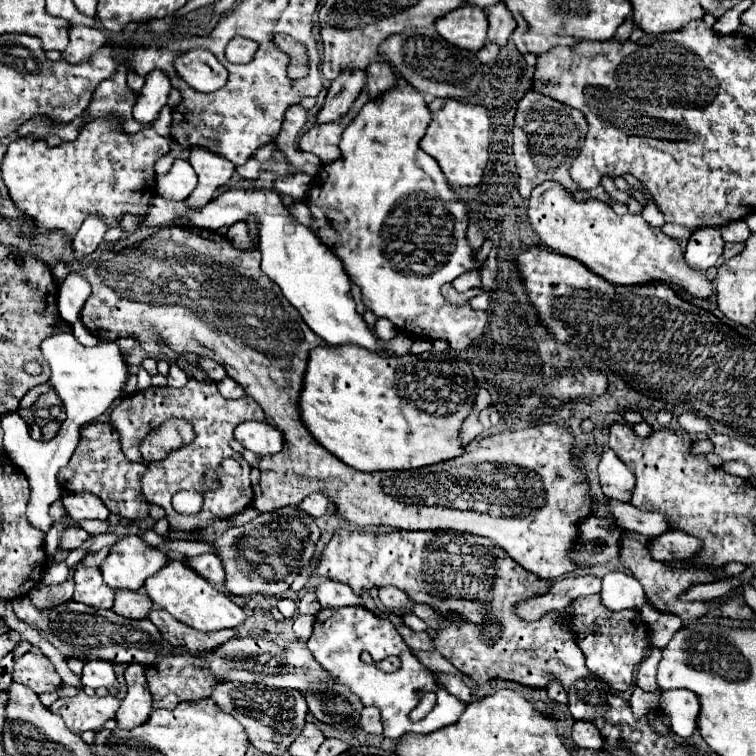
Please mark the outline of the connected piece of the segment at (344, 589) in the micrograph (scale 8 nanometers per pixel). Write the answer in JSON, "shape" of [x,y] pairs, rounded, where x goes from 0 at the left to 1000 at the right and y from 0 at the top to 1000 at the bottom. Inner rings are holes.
{"shape":[[[425,770],[417,780],[419,796],[425,804],[454,804],[454,802],[480,802],[478,794],[472,794],[470,783],[451,770]]]}

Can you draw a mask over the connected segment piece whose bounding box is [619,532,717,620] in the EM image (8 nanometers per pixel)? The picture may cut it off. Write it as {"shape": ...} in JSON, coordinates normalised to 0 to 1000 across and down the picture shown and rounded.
{"shape":[[[832,704],[829,722],[824,722],[824,733],[819,733],[819,735],[821,735],[821,746],[829,754],[835,754],[835,759],[848,770],[848,775],[853,780],[853,788],[866,807],[880,810],[880,812],[893,812],[901,820],[919,820],[919,817],[933,815],[933,810],[935,810],[933,796],[898,796],[898,786],[911,780],[917,772],[946,770],[948,767],[946,759],[940,759],[935,754],[927,754],[927,751],[888,751],[888,749],[880,749],[877,743],[864,741],[864,735],[858,733],[856,709],[848,709],[848,706],[840,706],[840,704]]]}

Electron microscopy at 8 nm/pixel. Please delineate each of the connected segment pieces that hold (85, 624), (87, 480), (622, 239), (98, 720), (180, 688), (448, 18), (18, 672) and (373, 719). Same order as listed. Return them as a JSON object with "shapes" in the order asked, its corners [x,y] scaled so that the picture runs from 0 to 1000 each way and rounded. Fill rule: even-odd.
{"shapes":[[[[25,788],[25,794],[15,794],[20,812],[54,833],[54,841],[62,844],[78,862],[86,868],[110,868],[115,873],[142,873],[142,876],[163,876],[163,878],[200,878],[205,868],[216,868],[221,862],[221,849],[210,844],[210,833],[200,825],[200,820],[168,820],[149,807],[123,807],[120,802],[104,796],[86,796],[65,807],[52,807],[41,799],[38,788]]],[[[120,558],[107,571],[104,590],[99,593],[86,622],[75,627],[78,640],[89,651],[120,651],[136,661],[147,680],[160,683],[163,688],[187,688],[197,680],[197,667],[189,661],[184,635],[192,624],[189,611],[173,611],[160,598],[160,585],[152,563],[147,558]]],[[[718,241],[705,249],[697,283],[713,317],[726,331],[766,344],[782,360],[813,378],[851,378],[858,373],[874,373],[888,381],[901,381],[917,394],[938,397],[946,389],[943,370],[935,365],[935,360],[917,357],[906,347],[901,323],[880,312],[874,302],[858,299],[848,286],[816,286],[808,272],[790,265],[761,267],[734,241]]],[[[107,915],[94,923],[78,923],[65,934],[65,939],[78,944],[94,968],[107,971],[112,966],[131,966],[142,952],[152,947],[157,931],[160,926],[149,921],[131,923]]],[[[241,864],[221,870],[222,877],[210,881],[210,876],[200,878],[192,889],[194,894],[194,905],[197,905],[197,915],[202,923],[202,937],[218,937],[218,939],[229,939],[237,929],[261,929],[261,926],[271,926],[279,923],[282,910],[287,905],[292,905],[295,899],[283,896],[279,886],[267,880],[261,870],[254,870],[251,864]]],[[[612,5],[578,24],[575,37],[591,56],[602,58],[604,63],[631,69],[642,58],[644,24],[636,11]]],[[[46,854],[20,876],[17,902],[25,902],[25,905],[41,910],[46,918],[73,915],[81,910],[81,897],[73,889],[73,881]]],[[[488,934],[488,937],[480,937],[480,944],[478,944],[478,955],[475,960],[485,968],[485,971],[507,971],[507,958],[504,958],[504,944],[499,937]]]]}

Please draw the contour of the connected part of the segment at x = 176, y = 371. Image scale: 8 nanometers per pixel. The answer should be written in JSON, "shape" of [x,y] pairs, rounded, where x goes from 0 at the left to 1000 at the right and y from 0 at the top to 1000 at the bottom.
{"shape":[[[233,480],[225,481],[224,495],[221,497],[222,511],[241,513],[249,504],[246,493],[238,488]]]}

